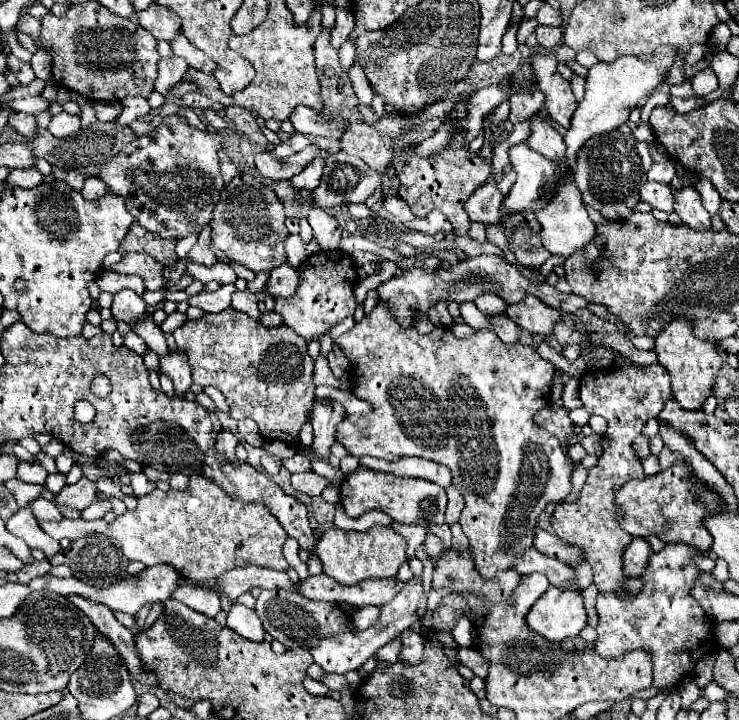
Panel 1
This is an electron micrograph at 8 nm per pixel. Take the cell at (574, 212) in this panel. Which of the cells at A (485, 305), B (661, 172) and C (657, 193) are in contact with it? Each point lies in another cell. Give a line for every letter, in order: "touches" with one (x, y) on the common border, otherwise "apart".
A: apart
B: apart
C: apart

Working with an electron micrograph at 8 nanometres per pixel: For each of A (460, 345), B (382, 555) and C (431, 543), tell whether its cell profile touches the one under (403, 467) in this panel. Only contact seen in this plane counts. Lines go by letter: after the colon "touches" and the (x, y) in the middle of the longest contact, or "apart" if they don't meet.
A: touches (416, 456)
B: apart
C: apart

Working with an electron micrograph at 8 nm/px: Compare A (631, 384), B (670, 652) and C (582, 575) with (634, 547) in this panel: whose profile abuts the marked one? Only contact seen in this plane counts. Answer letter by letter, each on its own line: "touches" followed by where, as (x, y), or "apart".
A: touches (621, 559)
B: touches (646, 565)
C: apart

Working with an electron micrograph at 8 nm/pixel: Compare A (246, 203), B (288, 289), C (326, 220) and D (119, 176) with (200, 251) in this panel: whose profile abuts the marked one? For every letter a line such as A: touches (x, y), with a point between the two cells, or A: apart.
A: touches (211, 233)
B: apart
C: apart
D: touches (202, 227)

